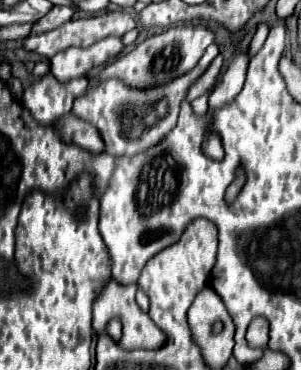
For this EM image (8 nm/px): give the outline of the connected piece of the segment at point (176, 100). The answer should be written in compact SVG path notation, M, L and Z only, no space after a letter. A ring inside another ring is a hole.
M211 44L211 46L205 50L205 54L203 54L203 58L199 60L199 64L197 64L191 72L187 72L187 74L183 74L183 76L171 80L171 84L165 84L165 86L159 86L159 88L151 88L151 90L141 90L141 92L139 92L139 90L131 90L131 88L127 88L123 82L119 82L119 80L115 80L115 78L113 78L113 80L107 80L107 82L101 82L97 88L89 90L87 94L79 96L79 98L73 102L73 114L77 114L77 118L81 118L81 120L93 124L93 126L99 130L99 134L101 134L101 138L103 138L103 142L105 142L105 150L111 152L113 156L135 156L135 154L141 154L141 152L153 148L155 144L159 144L159 142L175 128L177 116L179 116L179 108L181 108L183 98L187 96L187 90L189 90L191 84L209 68L209 64L213 62L213 58L215 58L217 54L219 54L217 44ZM163 96L167 98L167 114L165 114L165 116L161 116L161 106L163 106L161 100L163 100Z

